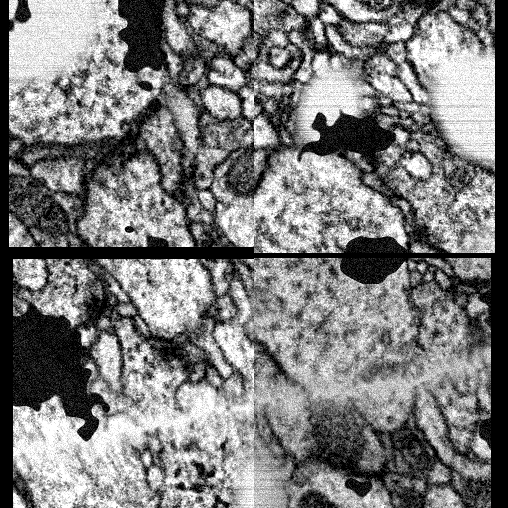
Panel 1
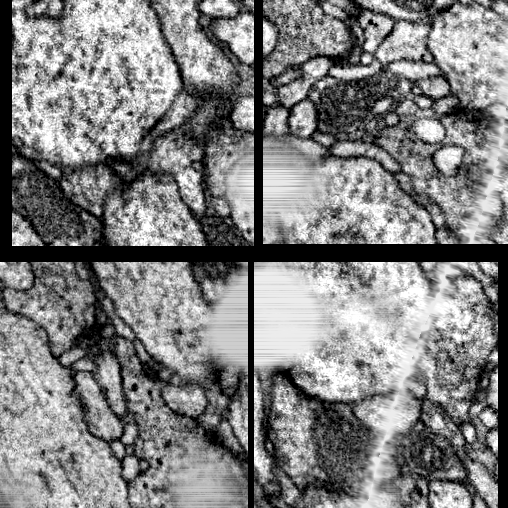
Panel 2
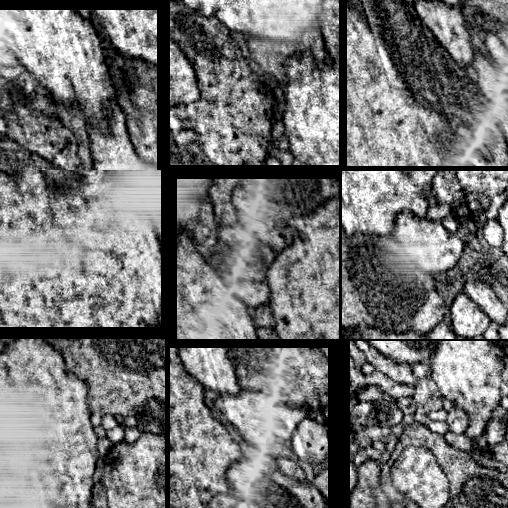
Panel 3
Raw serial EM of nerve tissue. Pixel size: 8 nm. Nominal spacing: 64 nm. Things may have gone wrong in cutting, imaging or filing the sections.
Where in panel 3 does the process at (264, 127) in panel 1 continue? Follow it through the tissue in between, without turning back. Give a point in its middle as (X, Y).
(312, 443)

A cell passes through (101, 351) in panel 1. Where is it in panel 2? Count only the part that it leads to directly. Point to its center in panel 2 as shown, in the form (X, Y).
(108, 370)

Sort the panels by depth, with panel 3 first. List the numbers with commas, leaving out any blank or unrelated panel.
3, 2, 1

